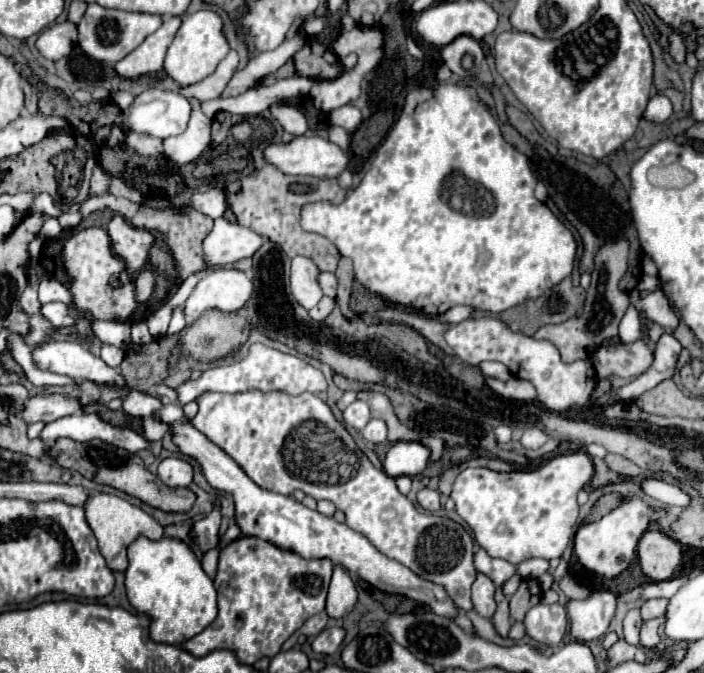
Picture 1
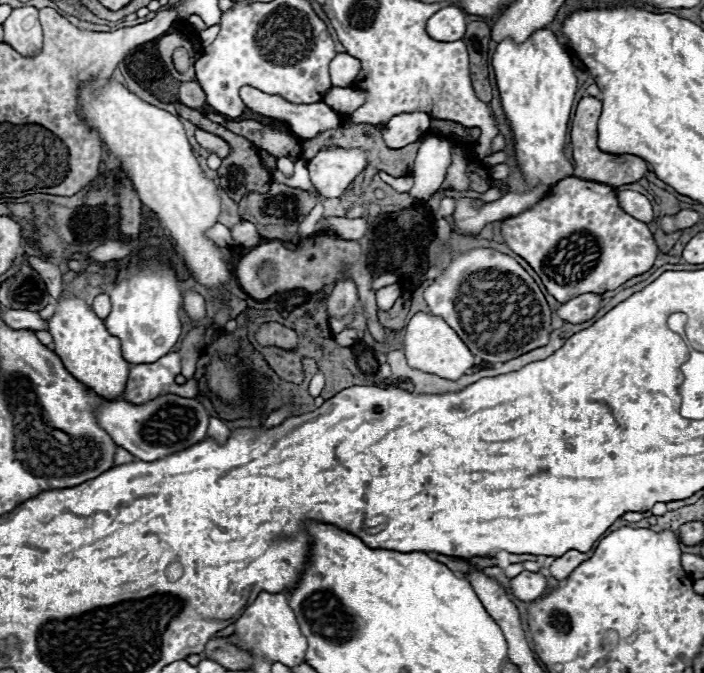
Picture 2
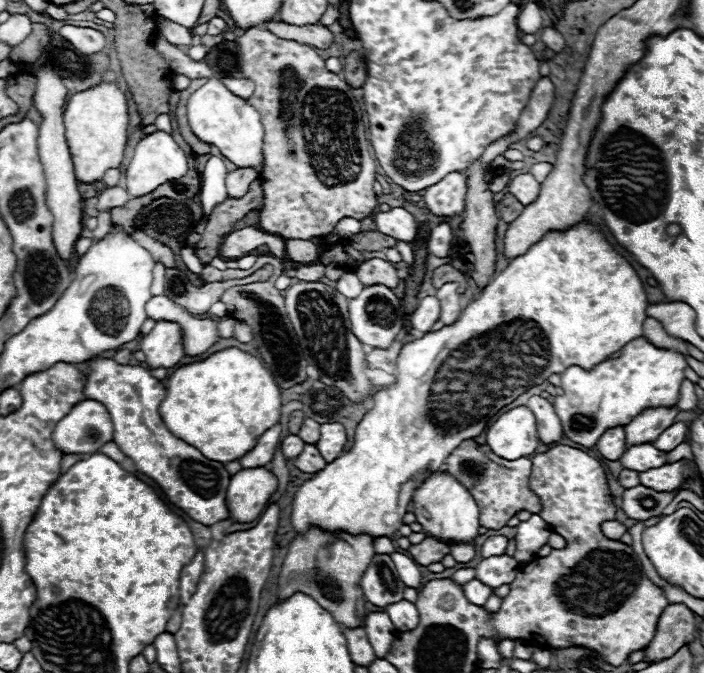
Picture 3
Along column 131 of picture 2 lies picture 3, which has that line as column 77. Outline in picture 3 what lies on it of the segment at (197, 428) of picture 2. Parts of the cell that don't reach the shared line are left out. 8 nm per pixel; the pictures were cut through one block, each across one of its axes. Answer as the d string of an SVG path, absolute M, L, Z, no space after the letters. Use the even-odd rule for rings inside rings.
M82 400L56 424L52 438L64 454L84 454L110 442L112 432L108 410L96 400Z

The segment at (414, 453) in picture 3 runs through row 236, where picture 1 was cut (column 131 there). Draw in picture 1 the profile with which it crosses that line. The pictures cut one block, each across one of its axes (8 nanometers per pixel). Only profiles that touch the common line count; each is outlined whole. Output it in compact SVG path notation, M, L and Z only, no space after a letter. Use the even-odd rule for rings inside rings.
M138 536L128 548L128 568L124 576L126 576L124 580L126 596L138 614L146 614L150 618L150 636L156 642L180 646L182 642L200 634L216 618L218 606L216 606L216 588L212 584L212 578L208 578L208 574L202 570L202 564L196 552L192 550L192 546L188 546L178 538L164 536L154 542L148 540L146 536Z

